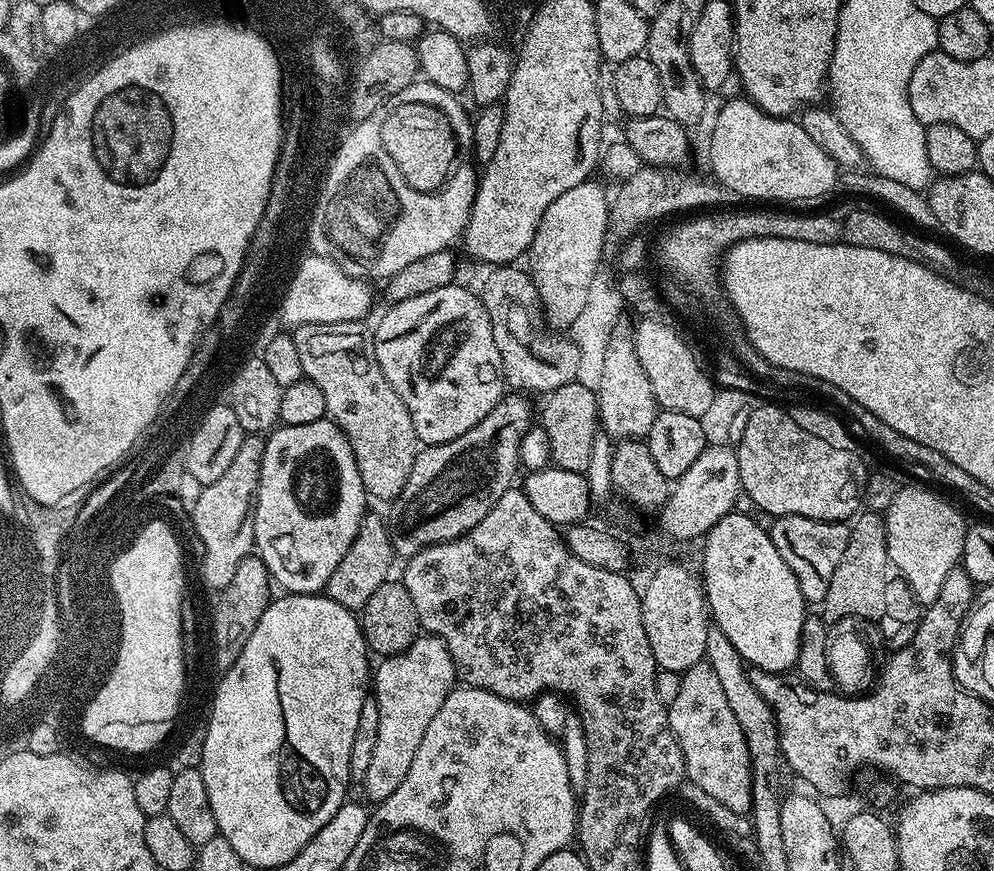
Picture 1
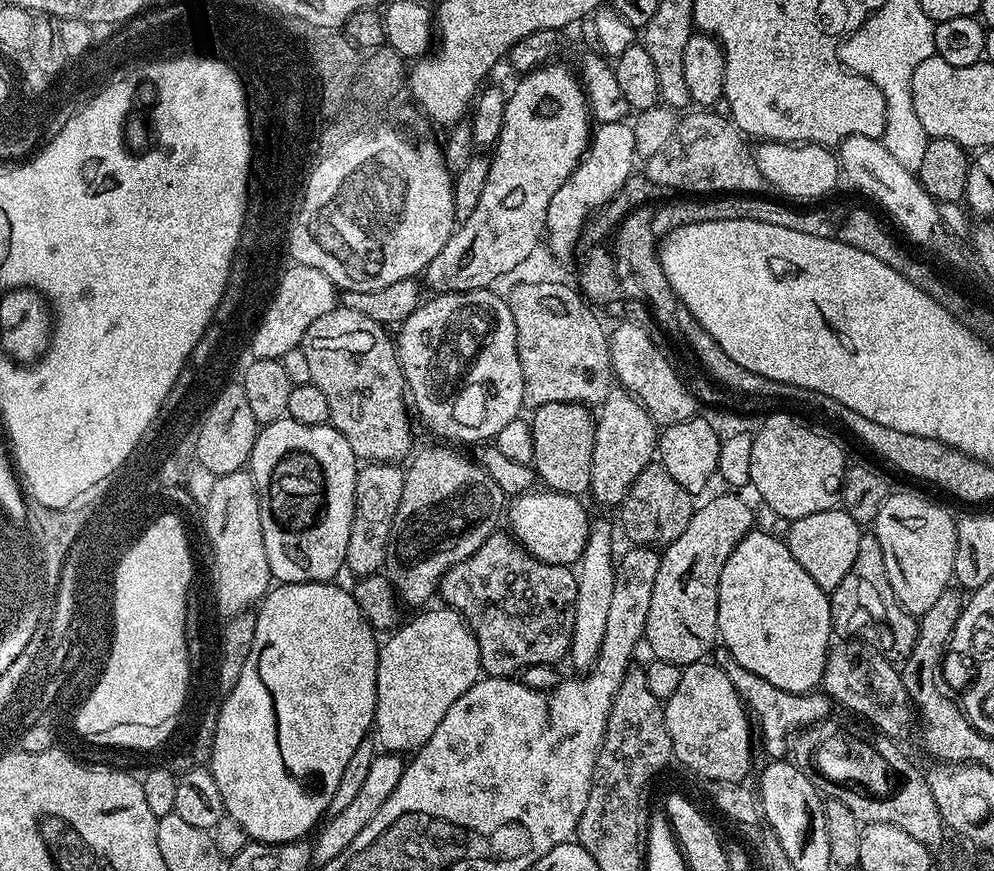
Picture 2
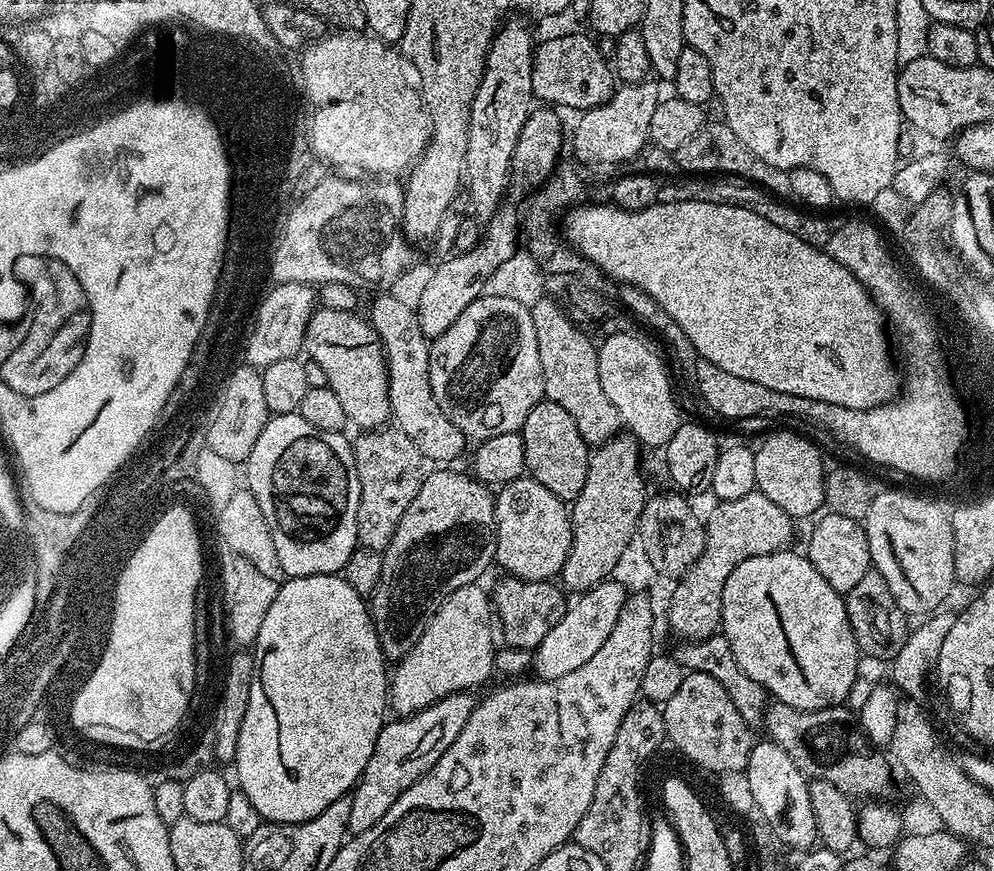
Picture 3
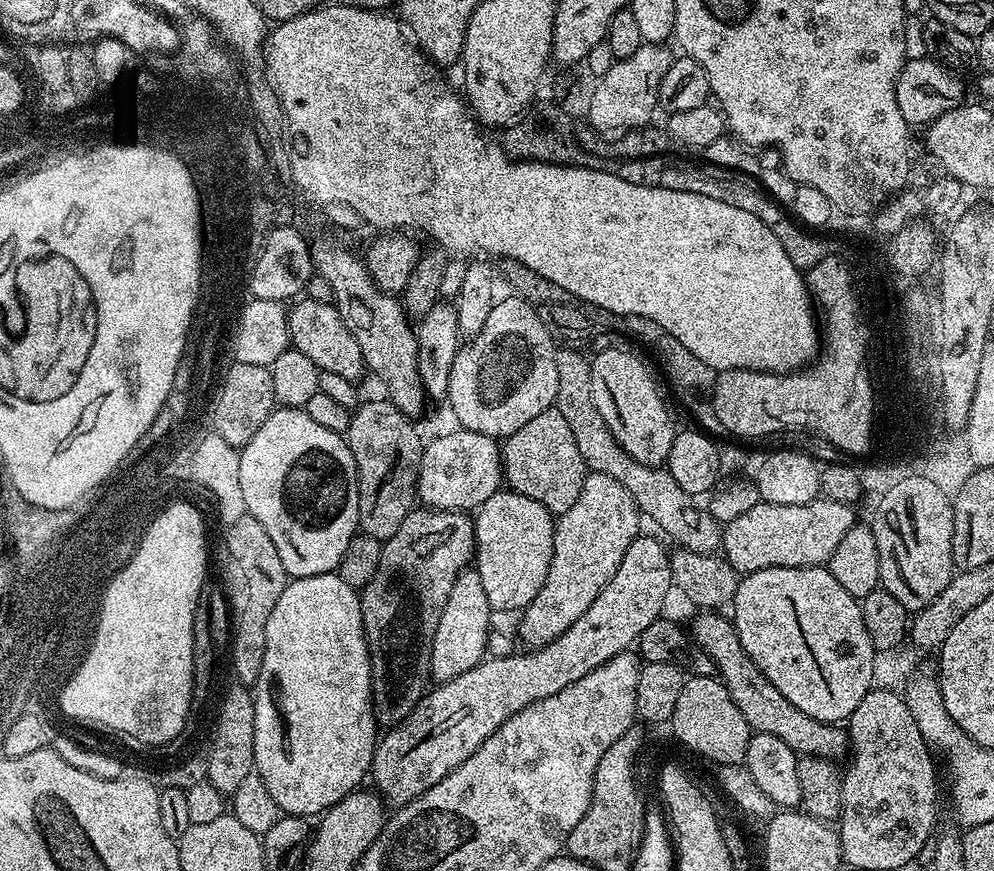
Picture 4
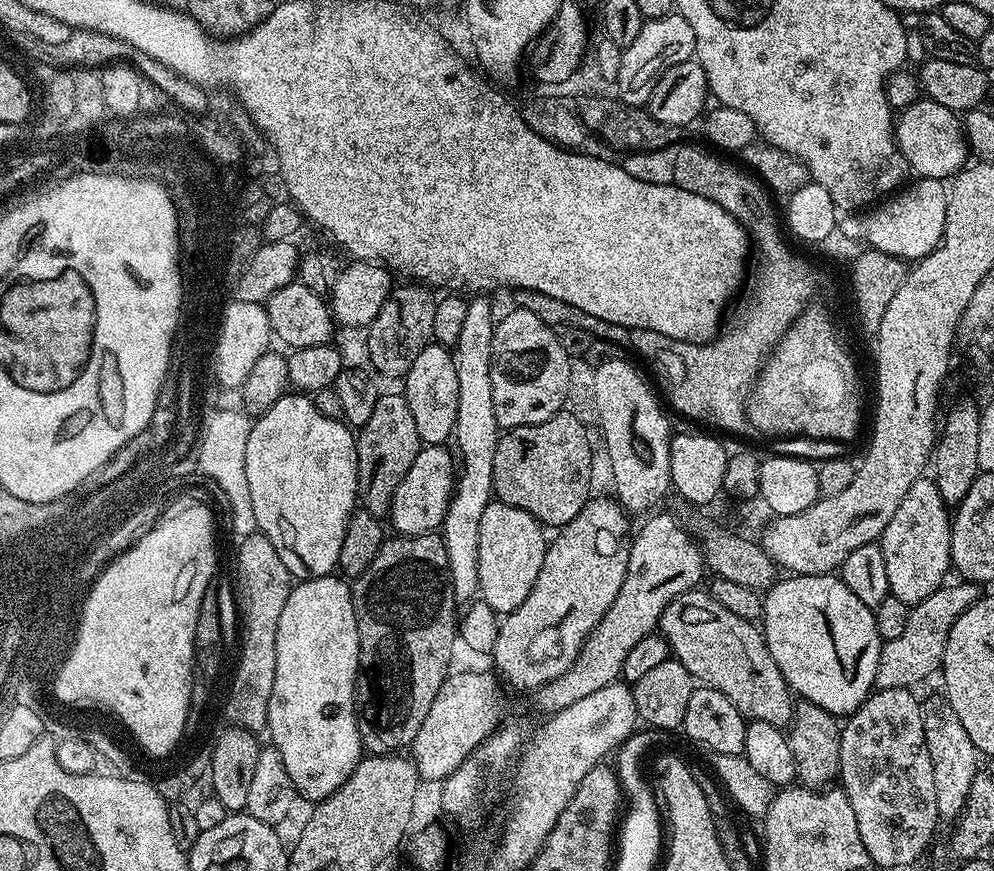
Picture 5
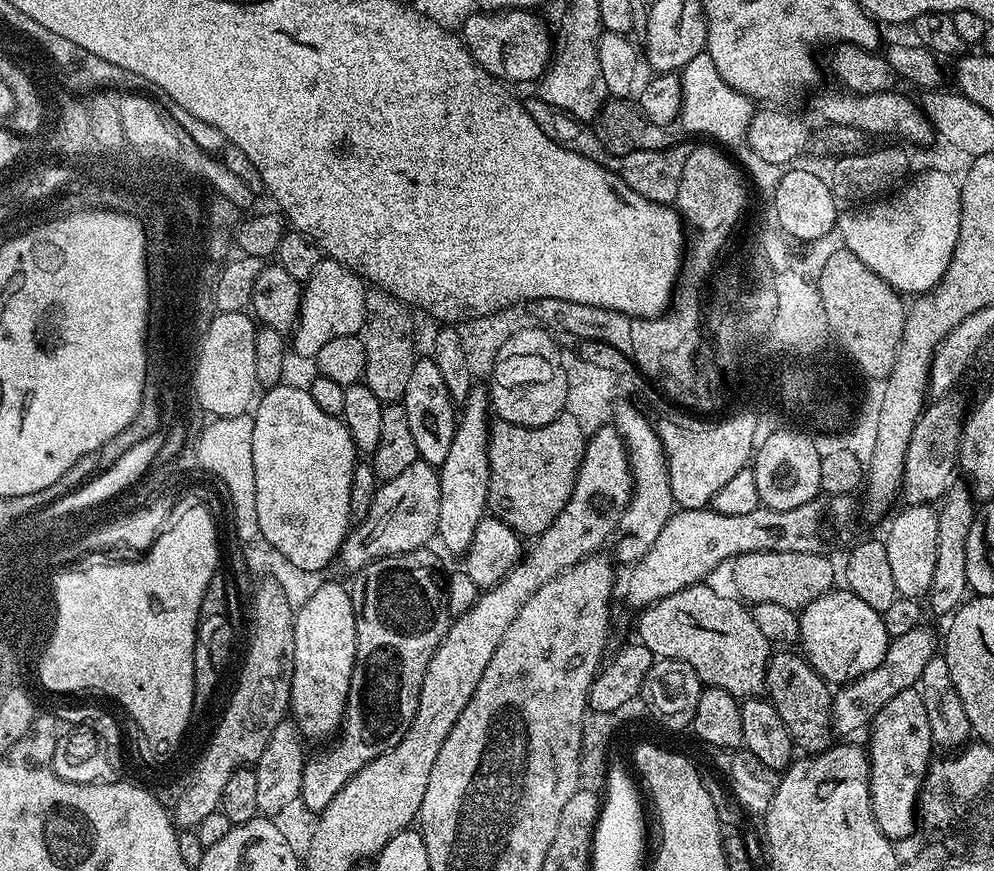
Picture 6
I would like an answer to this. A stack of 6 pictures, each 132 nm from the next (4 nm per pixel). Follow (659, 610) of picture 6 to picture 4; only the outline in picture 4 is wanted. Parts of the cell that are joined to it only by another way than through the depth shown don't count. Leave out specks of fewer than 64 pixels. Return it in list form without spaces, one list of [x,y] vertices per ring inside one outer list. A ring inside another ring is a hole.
[[[704,610],[699,613],[700,617],[690,624],[690,636],[694,639],[695,647],[706,650],[710,658],[716,663],[718,678],[726,686],[730,698],[734,698],[734,706],[742,710],[742,718],[751,726],[753,732],[762,734],[774,734],[774,738],[782,738],[786,746],[790,746],[797,754],[800,753],[800,738],[806,734],[810,728],[810,718],[806,720],[802,710],[794,706],[794,702],[786,702],[782,698],[781,692],[776,689],[774,682],[758,670],[758,666],[742,650],[742,642],[736,633],[736,625],[732,623],[727,615],[716,610]]]

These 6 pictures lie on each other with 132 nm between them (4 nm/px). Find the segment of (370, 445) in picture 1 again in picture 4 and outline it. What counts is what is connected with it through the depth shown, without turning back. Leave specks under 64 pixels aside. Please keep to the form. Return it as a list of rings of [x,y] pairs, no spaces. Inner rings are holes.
[[[300,298],[291,307],[287,309],[288,338],[291,347],[306,354],[306,358],[310,358],[310,362],[314,362],[321,372],[342,374],[342,378],[353,382],[359,381],[359,376],[365,375],[366,372],[362,350],[358,350],[354,334],[346,330],[346,322],[342,322],[335,304]]]

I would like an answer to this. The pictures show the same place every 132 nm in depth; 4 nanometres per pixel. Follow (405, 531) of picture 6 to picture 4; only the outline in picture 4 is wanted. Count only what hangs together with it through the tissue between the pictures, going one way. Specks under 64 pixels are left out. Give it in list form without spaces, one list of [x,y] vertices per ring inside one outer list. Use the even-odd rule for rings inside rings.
[[[457,427],[456,432],[444,432],[432,441],[423,445],[420,454],[420,465],[416,475],[416,495],[419,503],[425,508],[437,508],[447,512],[471,513],[480,508],[490,494],[501,491],[504,478],[504,464],[500,461],[501,445],[493,437],[471,432]]]

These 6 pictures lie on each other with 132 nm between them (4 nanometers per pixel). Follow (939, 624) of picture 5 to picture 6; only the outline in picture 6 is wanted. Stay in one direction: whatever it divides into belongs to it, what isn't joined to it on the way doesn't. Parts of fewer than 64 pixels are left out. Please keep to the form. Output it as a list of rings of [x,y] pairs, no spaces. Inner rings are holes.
[[[927,626],[909,630],[901,636],[893,636],[888,641],[886,658],[870,670],[870,674],[862,674],[862,678],[851,680],[848,684],[837,687],[832,697],[832,726],[835,735],[840,738],[852,738],[859,728],[867,729],[880,710],[891,699],[898,697],[902,691],[919,685],[922,670],[926,662],[938,652],[938,636]]]

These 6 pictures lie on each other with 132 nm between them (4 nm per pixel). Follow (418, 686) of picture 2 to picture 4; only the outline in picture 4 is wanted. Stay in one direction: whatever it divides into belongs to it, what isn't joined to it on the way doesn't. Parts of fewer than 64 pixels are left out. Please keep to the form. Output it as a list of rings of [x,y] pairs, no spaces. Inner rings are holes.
[[[475,567],[465,568],[458,574],[450,590],[450,598],[442,610],[442,618],[438,618],[438,630],[434,630],[430,665],[430,676],[433,681],[443,682],[450,678],[458,678],[458,674],[478,666],[481,660],[485,659],[490,631],[488,619],[493,619],[493,616],[492,607],[486,602],[482,578],[478,578]]]

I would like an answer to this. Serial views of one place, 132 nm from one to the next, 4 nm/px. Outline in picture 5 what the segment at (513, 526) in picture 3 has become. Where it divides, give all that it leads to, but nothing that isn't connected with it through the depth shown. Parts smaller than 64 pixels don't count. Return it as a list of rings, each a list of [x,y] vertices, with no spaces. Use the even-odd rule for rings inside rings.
[[[498,499],[486,506],[482,526],[478,526],[478,596],[497,614],[507,614],[522,606],[526,594],[534,590],[549,546],[544,532],[545,525],[526,514],[526,510],[518,510],[518,506],[504,504]]]

